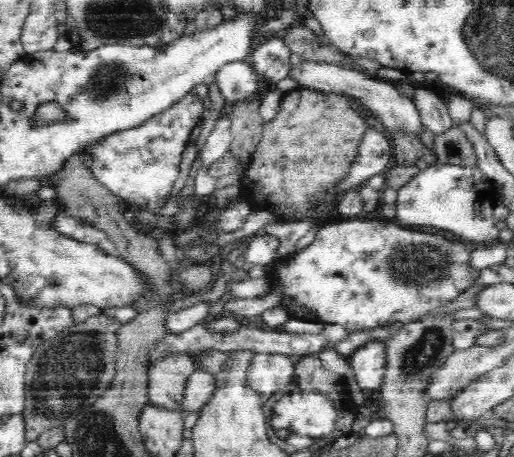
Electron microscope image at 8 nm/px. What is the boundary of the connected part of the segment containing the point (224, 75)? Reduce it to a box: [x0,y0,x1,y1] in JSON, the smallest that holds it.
[216,61,259,103]

